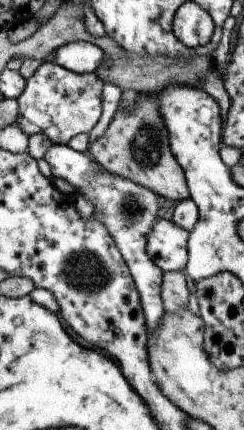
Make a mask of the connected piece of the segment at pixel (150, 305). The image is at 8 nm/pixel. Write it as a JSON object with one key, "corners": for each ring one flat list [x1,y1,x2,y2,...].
{"corners":[[50,145,45,150,44,160,50,164,54,177,63,178,67,183,76,188,77,193,82,193,95,204,97,217,101,218,104,226,115,240,120,254,128,265,130,274,134,279,137,291,140,295,142,313,145,316,147,336,159,328,165,313,161,299,161,284,163,281,163,270,156,266,155,262,147,253,147,236,151,231,153,222,166,215,158,207,158,198,147,188,137,185,130,180,112,175,103,166,100,166,89,152,81,153,66,145]]}

